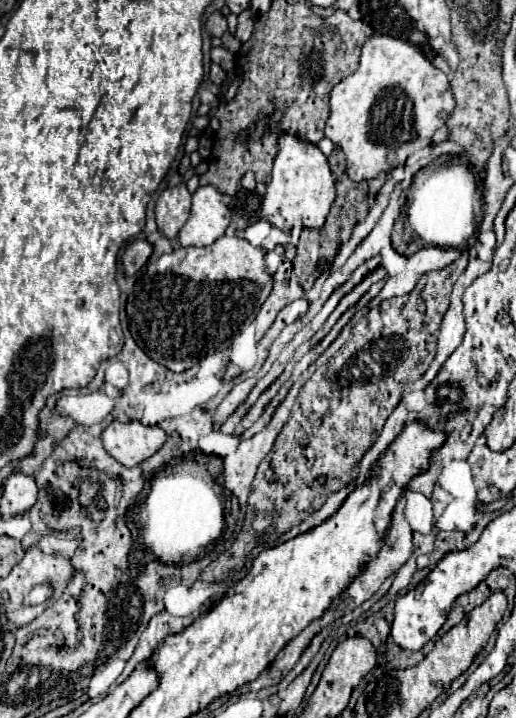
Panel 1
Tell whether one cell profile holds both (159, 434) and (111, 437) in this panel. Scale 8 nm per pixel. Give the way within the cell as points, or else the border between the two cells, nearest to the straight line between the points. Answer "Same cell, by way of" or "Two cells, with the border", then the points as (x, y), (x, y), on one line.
Same cell, by way of (149, 432)

